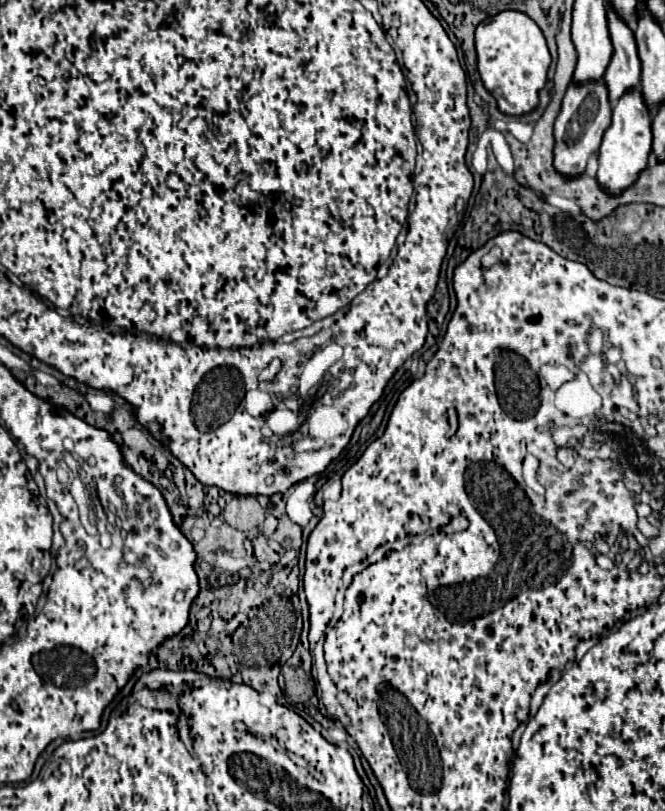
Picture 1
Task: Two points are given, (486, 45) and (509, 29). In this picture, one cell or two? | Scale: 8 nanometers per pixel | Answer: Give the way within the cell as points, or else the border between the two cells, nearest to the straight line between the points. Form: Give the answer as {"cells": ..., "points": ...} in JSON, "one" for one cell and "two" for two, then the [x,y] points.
{"cells":"one","points":[[494,29]]}

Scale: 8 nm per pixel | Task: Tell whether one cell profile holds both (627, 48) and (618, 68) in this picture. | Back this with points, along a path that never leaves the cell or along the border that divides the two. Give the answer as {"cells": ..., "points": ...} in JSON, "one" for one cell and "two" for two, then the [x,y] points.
{"cells":"one","points":[[622,42],[619,49]]}

